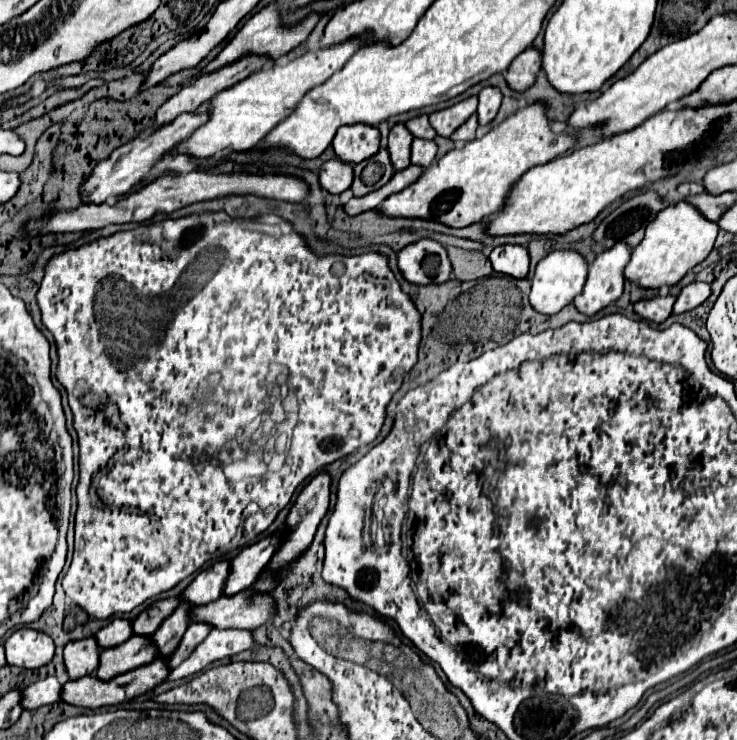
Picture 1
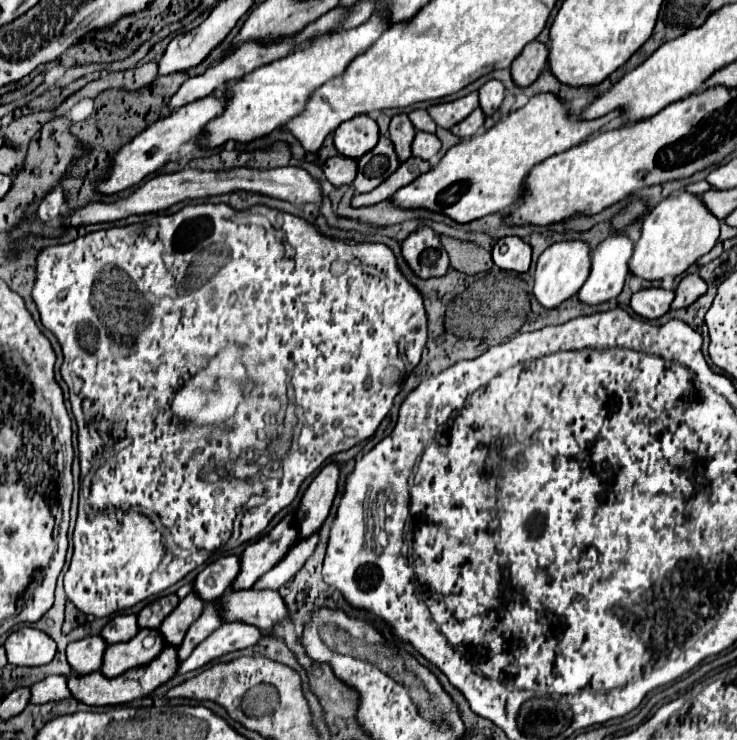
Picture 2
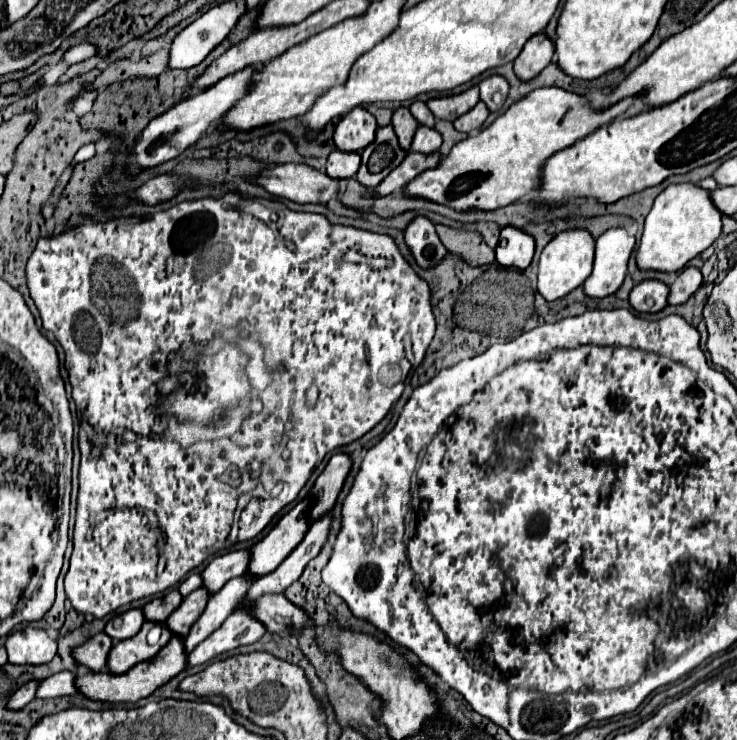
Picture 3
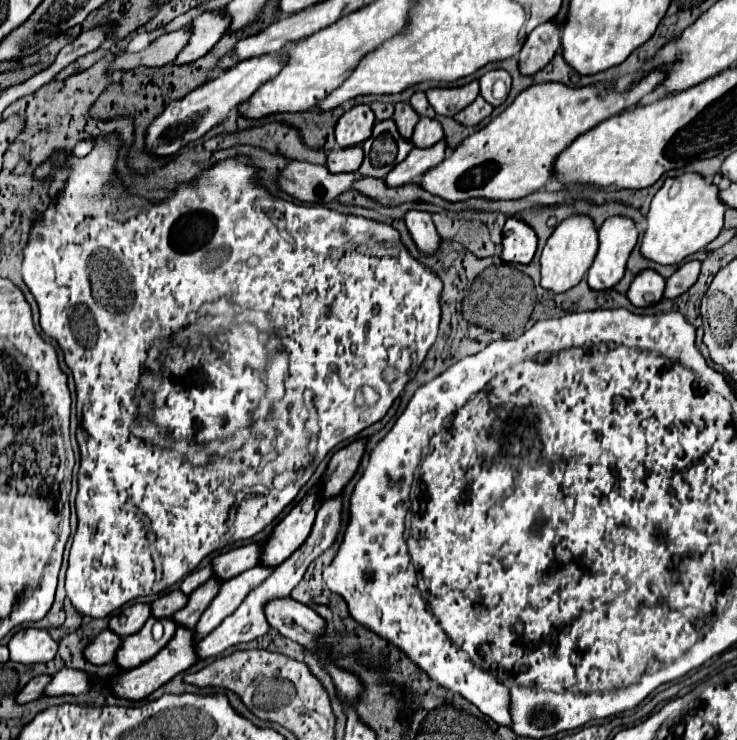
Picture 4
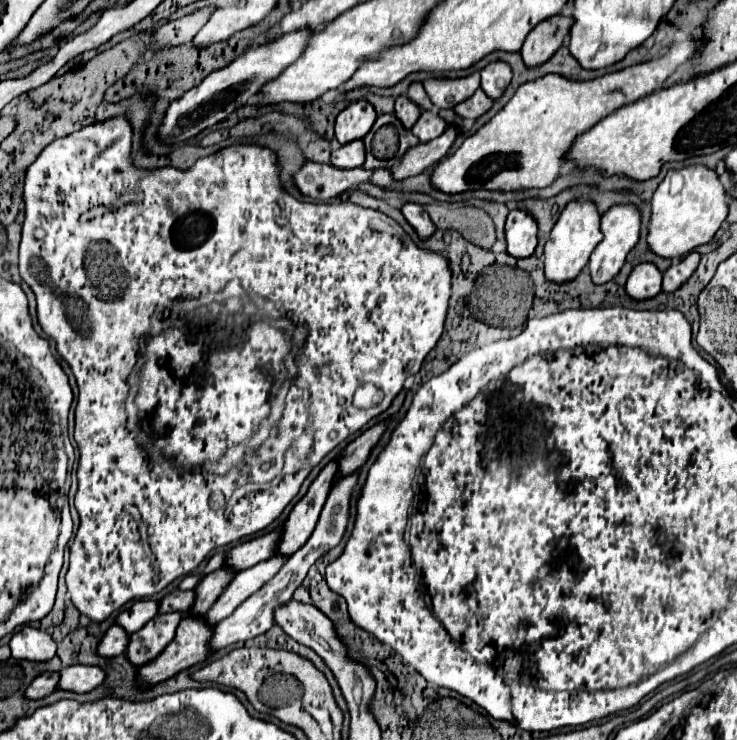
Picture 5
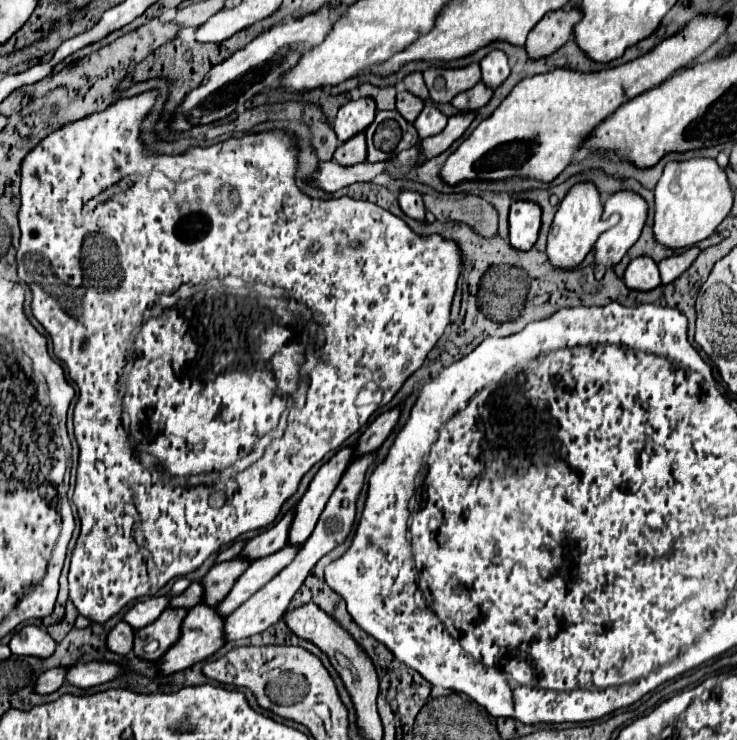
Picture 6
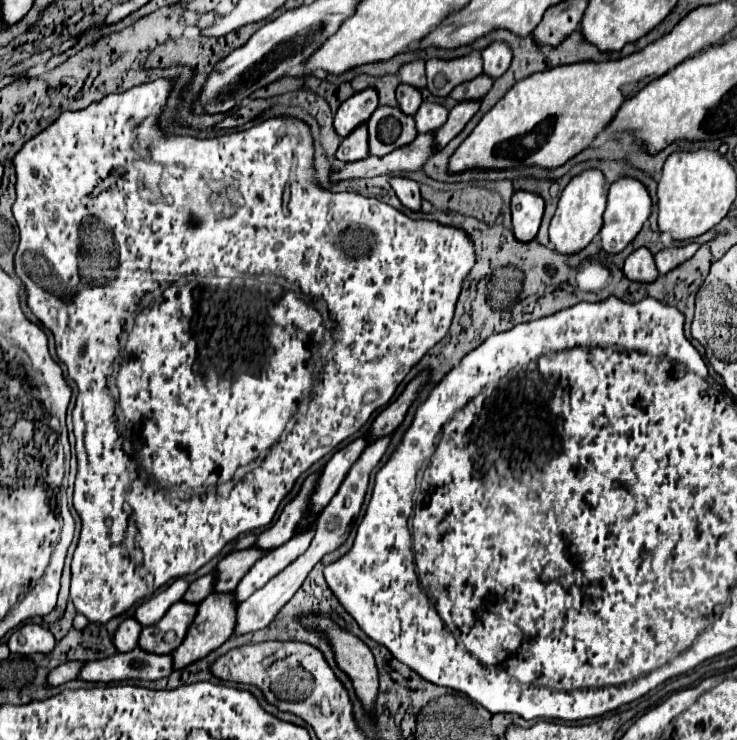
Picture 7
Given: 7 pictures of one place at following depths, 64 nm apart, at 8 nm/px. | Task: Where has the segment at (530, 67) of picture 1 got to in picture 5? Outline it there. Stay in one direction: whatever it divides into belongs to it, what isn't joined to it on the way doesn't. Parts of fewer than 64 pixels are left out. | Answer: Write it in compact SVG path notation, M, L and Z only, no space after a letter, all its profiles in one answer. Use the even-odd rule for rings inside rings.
M550 16L548 20L542 20L528 36L522 46L522 58L530 66L544 64L566 40L570 34L572 18L566 16Z

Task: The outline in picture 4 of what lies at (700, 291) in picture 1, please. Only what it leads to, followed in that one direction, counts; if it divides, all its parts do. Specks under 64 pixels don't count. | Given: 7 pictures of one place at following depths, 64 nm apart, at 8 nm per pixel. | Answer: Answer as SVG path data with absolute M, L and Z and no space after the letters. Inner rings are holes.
M686 260L682 262L676 272L666 280L666 290L664 296L666 298L676 298L680 294L684 294L698 278L700 274L700 260Z

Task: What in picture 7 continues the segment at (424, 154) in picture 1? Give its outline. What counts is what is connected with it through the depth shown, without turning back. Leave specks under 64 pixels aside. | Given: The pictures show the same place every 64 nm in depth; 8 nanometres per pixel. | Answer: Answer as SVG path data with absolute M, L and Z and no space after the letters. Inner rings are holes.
M422 102L418 112L414 114L418 132L436 132L440 124L444 124L448 116L448 108L438 102Z

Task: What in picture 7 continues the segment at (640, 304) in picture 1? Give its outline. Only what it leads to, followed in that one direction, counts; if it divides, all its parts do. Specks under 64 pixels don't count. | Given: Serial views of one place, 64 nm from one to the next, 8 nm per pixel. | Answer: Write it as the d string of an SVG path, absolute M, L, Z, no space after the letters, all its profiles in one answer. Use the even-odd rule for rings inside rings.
M646 246L634 250L634 252L626 258L626 262L624 262L624 274L626 274L630 280L652 282L652 280L658 276L658 270L656 270L652 252L650 252Z

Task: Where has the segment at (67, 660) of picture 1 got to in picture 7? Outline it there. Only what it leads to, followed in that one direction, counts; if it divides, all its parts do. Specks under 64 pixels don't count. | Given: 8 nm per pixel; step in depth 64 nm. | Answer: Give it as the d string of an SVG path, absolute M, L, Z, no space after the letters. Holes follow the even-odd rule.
M126 618L126 620L120 624L120 628L116 630L116 634L114 634L114 644L116 644L118 652L134 650L134 648L138 646L140 632L142 632L140 622L134 620L134 618Z

